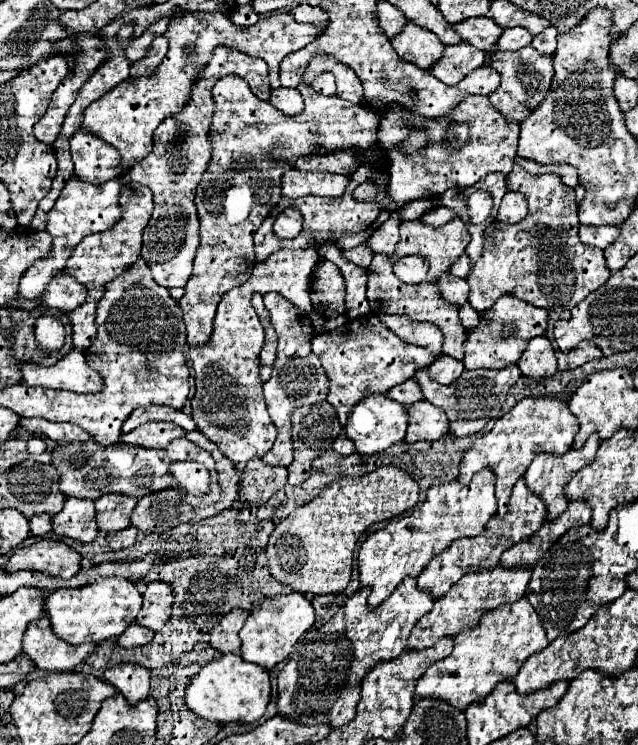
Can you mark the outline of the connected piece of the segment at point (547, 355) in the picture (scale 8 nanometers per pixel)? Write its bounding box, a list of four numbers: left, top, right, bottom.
[518,336,556,380]

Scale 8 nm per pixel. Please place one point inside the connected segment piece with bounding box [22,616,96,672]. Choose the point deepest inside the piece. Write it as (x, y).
(49, 652)

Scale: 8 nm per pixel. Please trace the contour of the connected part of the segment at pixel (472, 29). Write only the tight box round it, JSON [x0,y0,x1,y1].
[454,18,502,52]

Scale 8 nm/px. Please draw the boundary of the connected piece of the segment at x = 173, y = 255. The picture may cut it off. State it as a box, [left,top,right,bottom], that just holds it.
[128,46,272,288]

